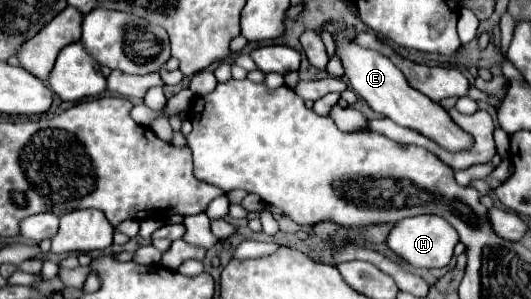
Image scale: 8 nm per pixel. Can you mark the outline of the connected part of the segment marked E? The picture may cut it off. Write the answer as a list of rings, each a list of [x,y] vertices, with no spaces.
[[[335,37],[335,47],[337,47],[337,57],[341,59],[341,65],[345,69],[345,77],[349,79],[355,93],[361,99],[365,99],[373,111],[377,111],[383,117],[393,119],[401,127],[419,131],[421,135],[437,141],[437,145],[441,145],[453,153],[467,149],[473,143],[473,139],[469,139],[467,133],[453,123],[449,113],[439,103],[431,101],[421,91],[417,91],[409,85],[405,75],[385,55],[359,47],[353,39],[345,39],[345,37]]]

